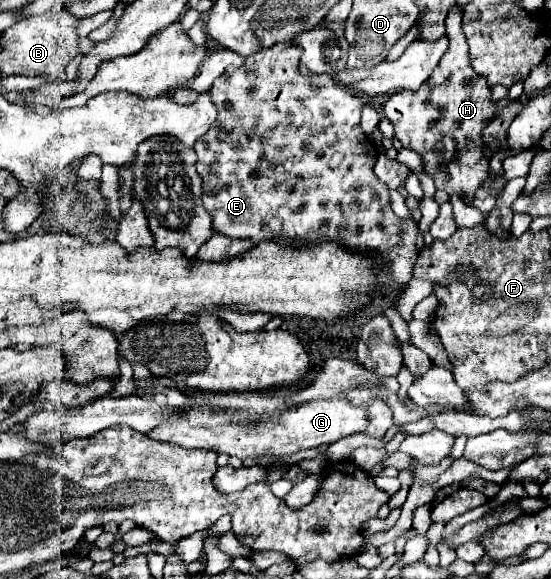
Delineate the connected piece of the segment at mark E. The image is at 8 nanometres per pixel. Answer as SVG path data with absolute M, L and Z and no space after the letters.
M279 43L261 51L255 51L253 55L249 55L245 59L245 65L241 67L229 67L221 77L215 79L213 87L209 89L211 101L217 107L217 119L213 121L213 125L209 127L209 131L205 135L201 135L195 143L195 151L199 155L197 161L197 173L203 179L203 205L209 211L209 215L213 217L213 229L221 235L227 237L235 237L235 239L251 239L255 245L261 241L285 241L285 239L299 239L301 243L321 243L321 241L337 241L339 245L347 247L349 251L361 255L361 257L377 257L383 255L383 265L379 265L383 271L387 271L395 283L397 289L403 289L409 281L411 281L411 271L413 265L417 261L417 247L415 247L415 239L417 239L417 223L413 219L399 219L391 205L389 205L389 187L377 179L377 175L373 173L373 165L377 161L377 149L373 147L373 143L369 139L365 139L365 135L361 133L359 127L359 117L361 117L361 107L363 101L353 95L351 89L335 83L331 77L325 75L303 75L299 71L299 53L297 49L293 49L291 45Z

